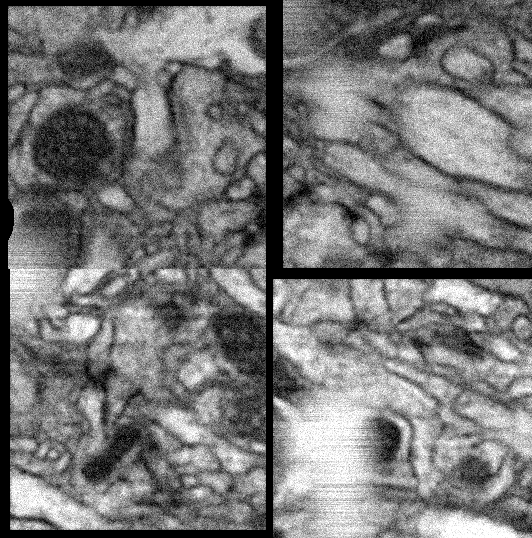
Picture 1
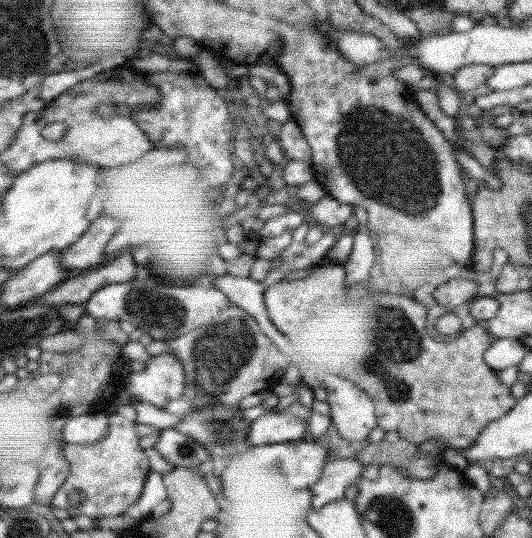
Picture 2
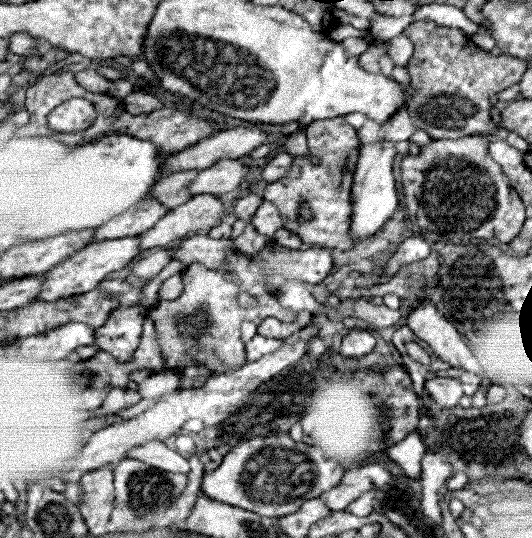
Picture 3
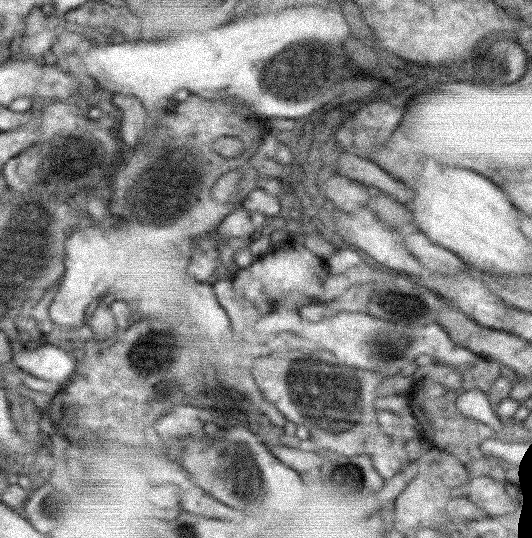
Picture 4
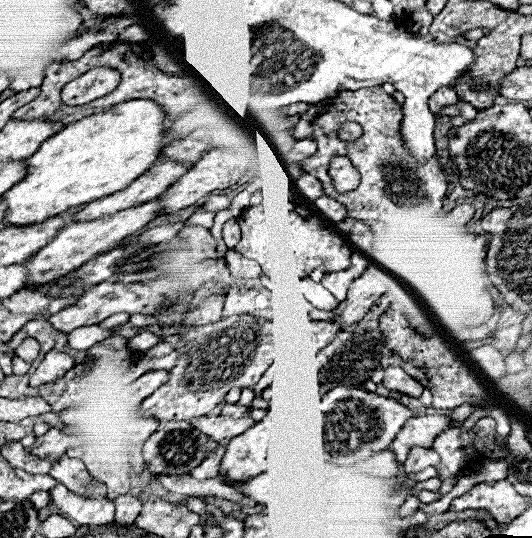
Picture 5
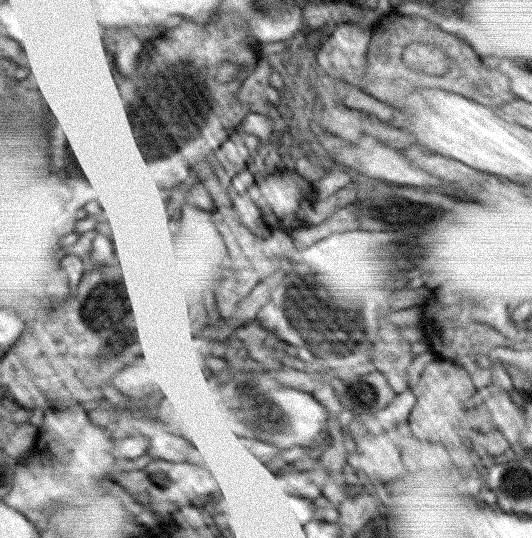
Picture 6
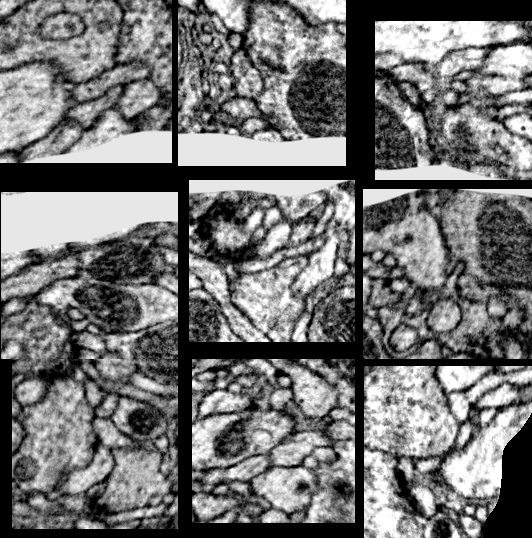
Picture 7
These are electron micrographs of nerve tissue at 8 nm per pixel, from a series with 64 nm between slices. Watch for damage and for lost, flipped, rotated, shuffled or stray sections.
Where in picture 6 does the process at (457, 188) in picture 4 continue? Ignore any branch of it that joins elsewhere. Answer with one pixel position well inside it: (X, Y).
(468, 131)

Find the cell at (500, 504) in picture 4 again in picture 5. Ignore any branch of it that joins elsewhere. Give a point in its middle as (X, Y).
(57, 441)

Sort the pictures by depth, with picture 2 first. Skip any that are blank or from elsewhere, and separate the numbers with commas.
2, 7, 6, 4, 5, 1, 3

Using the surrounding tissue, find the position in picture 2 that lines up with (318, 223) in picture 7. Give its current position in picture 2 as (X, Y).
(351, 233)

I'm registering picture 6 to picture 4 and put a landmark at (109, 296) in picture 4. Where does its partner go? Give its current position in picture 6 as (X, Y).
(61, 250)

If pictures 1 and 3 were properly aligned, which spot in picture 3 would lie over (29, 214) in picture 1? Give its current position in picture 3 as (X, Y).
(498, 266)

